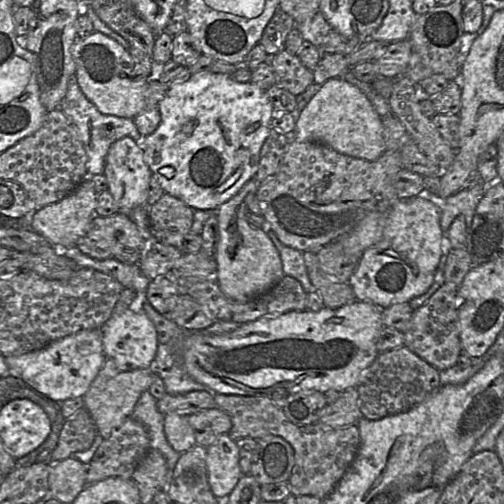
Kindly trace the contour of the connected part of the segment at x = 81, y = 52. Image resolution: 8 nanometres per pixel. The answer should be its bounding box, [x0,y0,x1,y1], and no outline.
[73,31,149,119]

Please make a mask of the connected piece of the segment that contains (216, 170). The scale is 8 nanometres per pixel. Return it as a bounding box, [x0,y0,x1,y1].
[142,73,274,210]

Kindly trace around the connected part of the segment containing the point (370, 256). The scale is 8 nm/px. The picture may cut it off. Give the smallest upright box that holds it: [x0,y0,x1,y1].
[347,195,442,308]

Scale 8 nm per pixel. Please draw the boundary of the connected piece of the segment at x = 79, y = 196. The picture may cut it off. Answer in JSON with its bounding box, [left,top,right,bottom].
[31,176,96,249]

